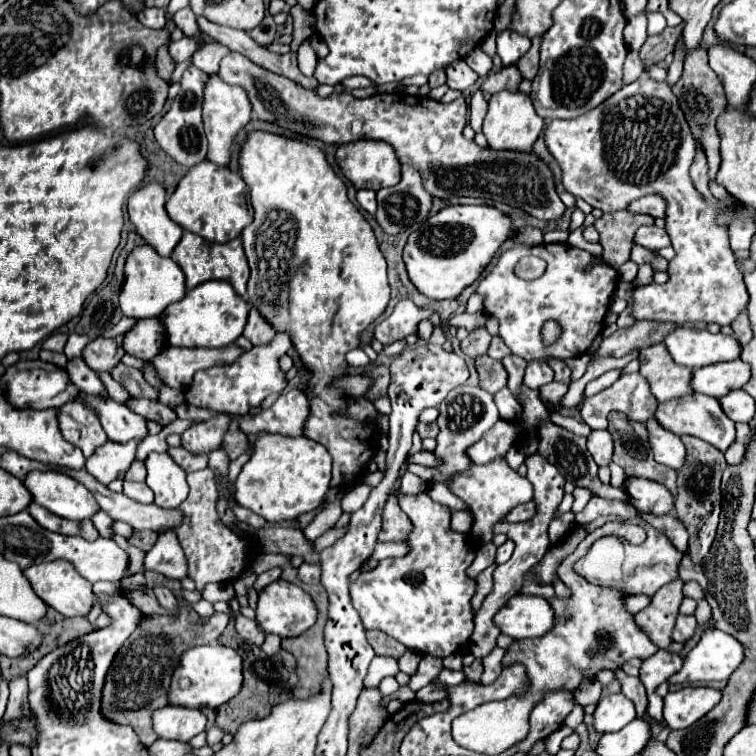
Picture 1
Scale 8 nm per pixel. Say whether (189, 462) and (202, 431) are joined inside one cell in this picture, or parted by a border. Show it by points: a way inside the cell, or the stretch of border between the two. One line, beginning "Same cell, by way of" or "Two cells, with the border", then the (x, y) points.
Two cells, with the border (182, 446), (183, 448), (185, 448), (185, 450), (189, 450), (189, 452), (194, 452), (195, 454), (208, 454)

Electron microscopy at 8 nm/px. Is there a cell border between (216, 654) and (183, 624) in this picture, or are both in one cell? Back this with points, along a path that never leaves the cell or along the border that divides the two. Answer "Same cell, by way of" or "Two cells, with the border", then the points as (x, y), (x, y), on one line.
Two cells, with the border (168, 705), (166, 691), (169, 691), (171, 676), (174, 669), (179, 665), (180, 657), (189, 648), (219, 642)

